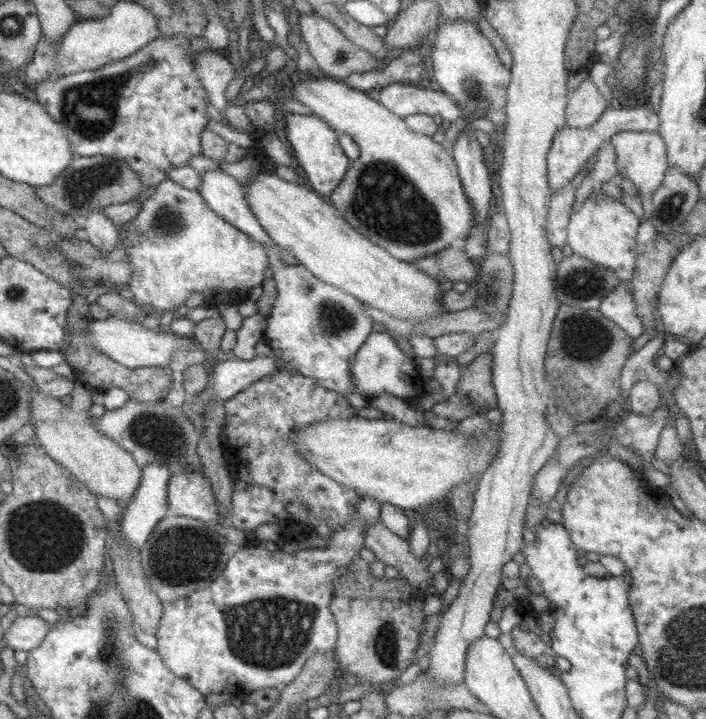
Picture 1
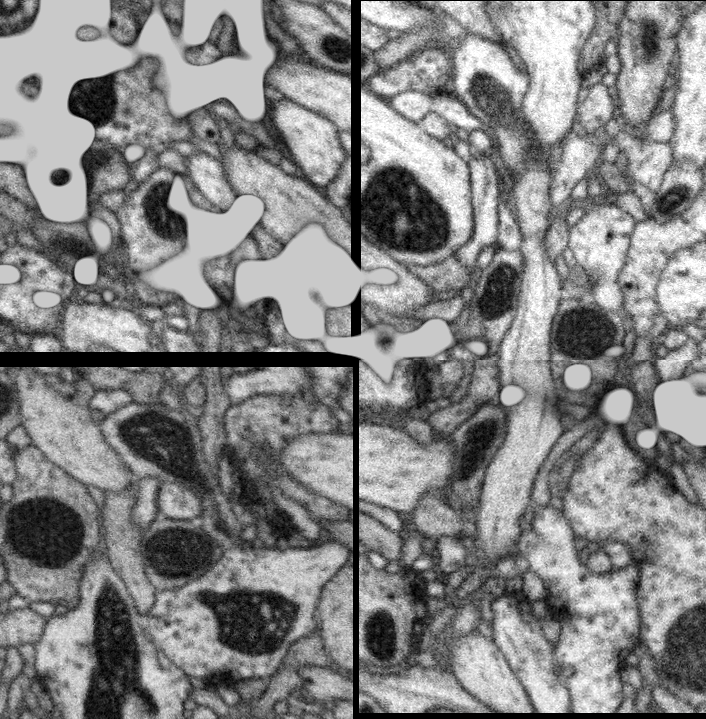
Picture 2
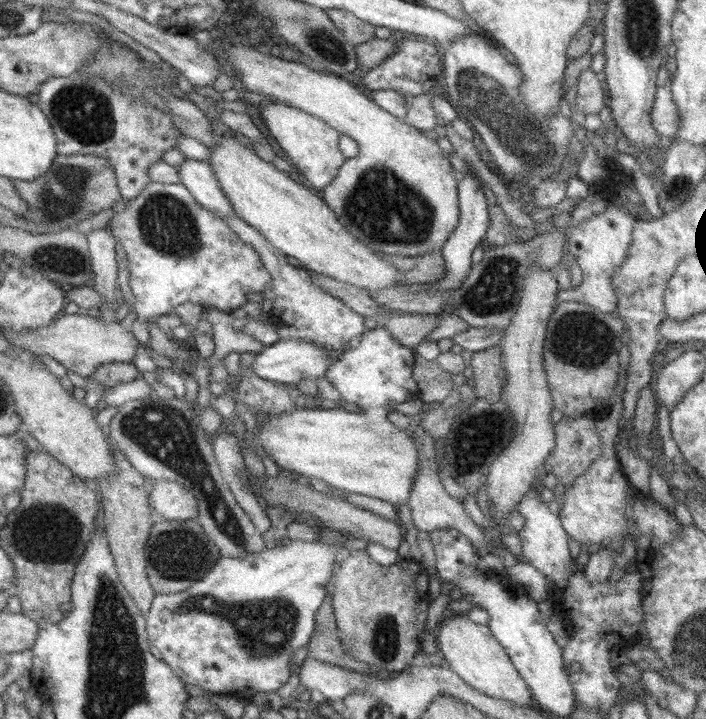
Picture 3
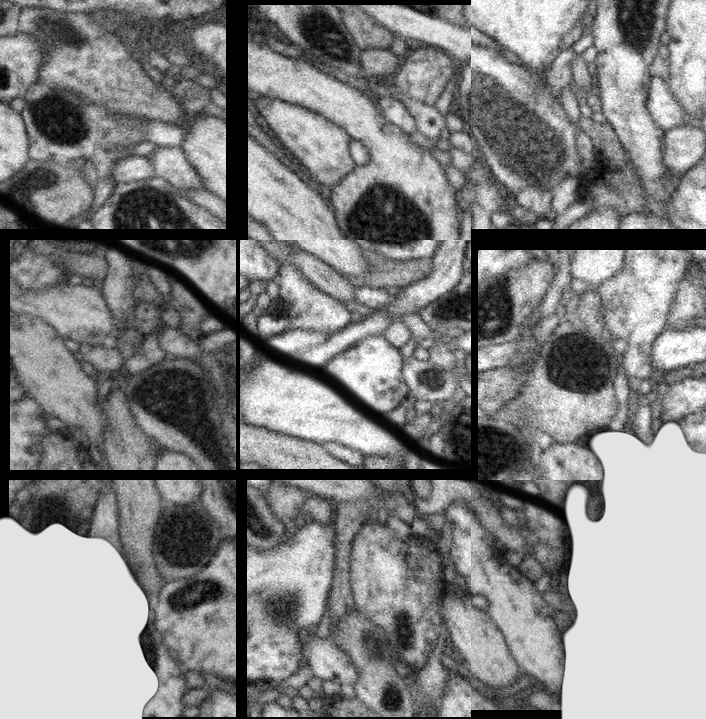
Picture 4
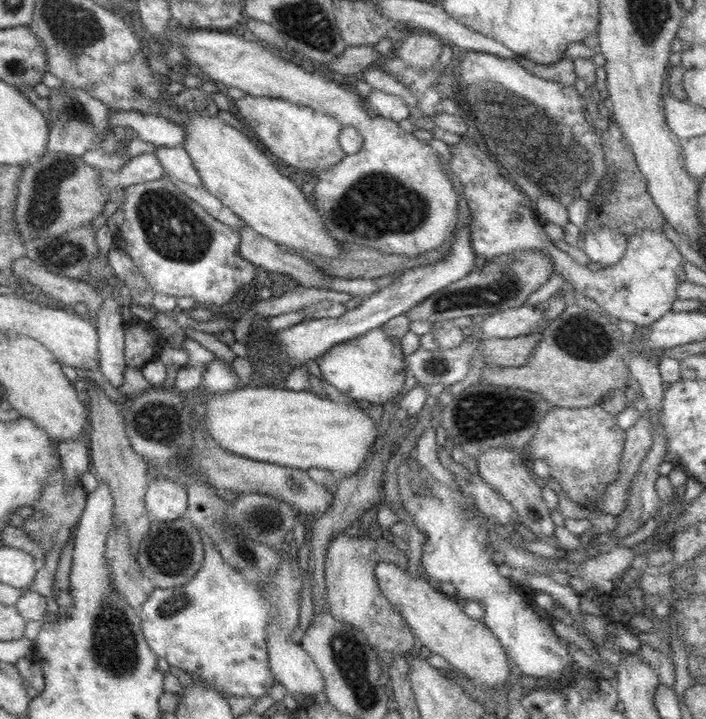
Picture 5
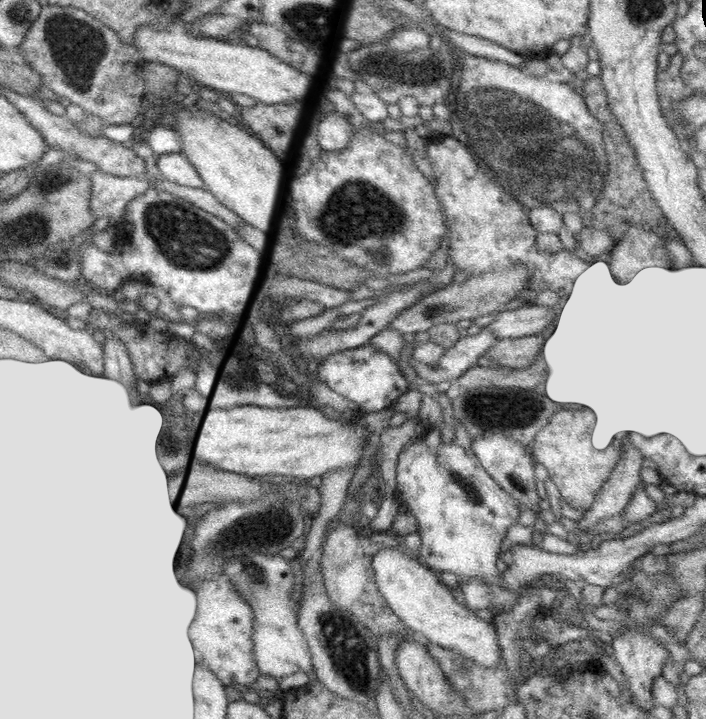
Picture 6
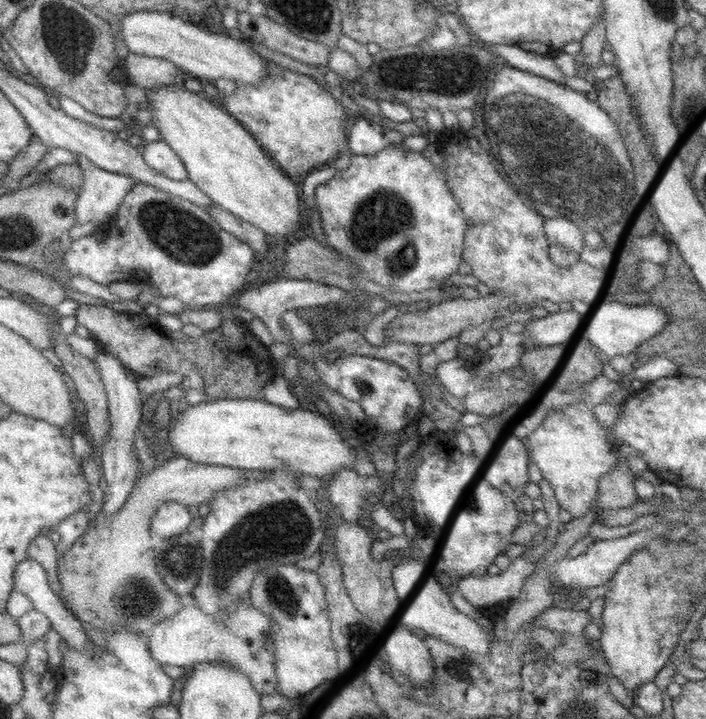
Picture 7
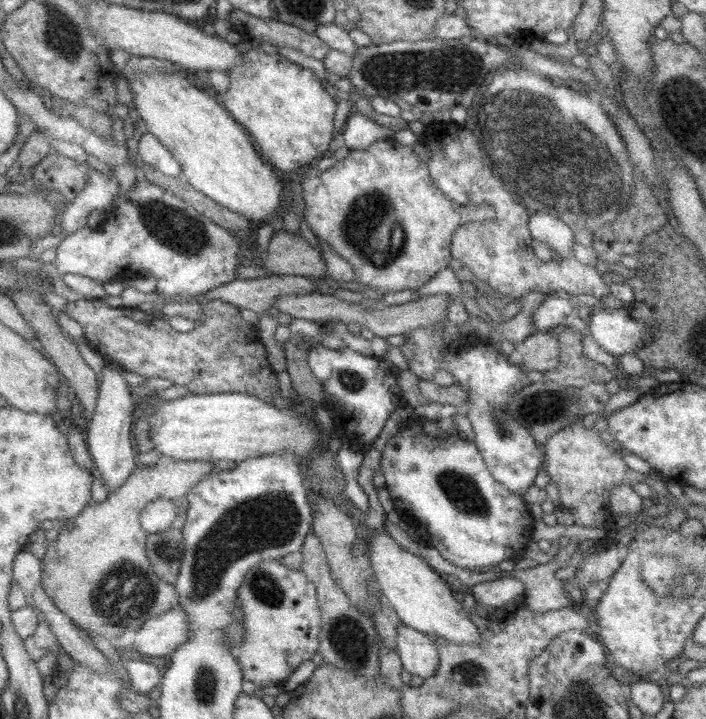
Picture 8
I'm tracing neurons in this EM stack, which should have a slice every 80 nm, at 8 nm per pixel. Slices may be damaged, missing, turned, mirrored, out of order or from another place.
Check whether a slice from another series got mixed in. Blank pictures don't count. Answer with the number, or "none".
none

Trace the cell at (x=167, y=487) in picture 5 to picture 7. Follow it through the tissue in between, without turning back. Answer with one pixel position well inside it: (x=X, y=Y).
(x=171, y=519)

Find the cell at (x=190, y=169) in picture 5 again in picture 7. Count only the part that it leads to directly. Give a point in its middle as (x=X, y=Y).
(x=158, y=155)

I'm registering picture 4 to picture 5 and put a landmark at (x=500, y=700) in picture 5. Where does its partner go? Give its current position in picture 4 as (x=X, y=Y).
(x=503, y=693)

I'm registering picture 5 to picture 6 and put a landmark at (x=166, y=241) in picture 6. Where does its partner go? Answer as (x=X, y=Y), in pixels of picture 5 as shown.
(x=158, y=232)

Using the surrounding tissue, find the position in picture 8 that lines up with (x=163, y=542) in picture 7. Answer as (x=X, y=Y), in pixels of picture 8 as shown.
(x=153, y=535)

